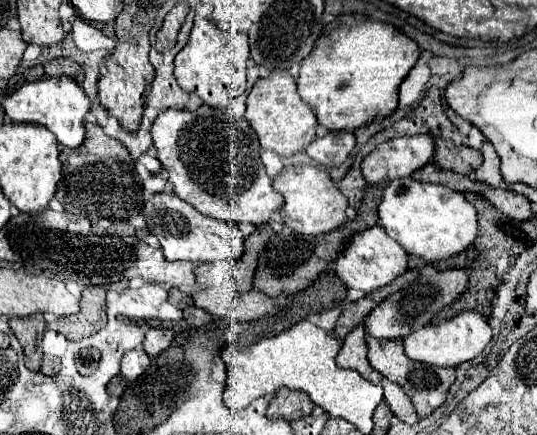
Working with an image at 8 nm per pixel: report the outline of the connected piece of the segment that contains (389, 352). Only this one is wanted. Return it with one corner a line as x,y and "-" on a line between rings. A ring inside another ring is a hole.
365,335
369,345
369,363
387,379
393,379
403,387
403,391
411,397
419,419
431,415
447,397
451,383
455,381
455,369
451,367
429,367
427,363
417,363
409,359
403,351
403,341
389,341
389,339
373,339
373,335

